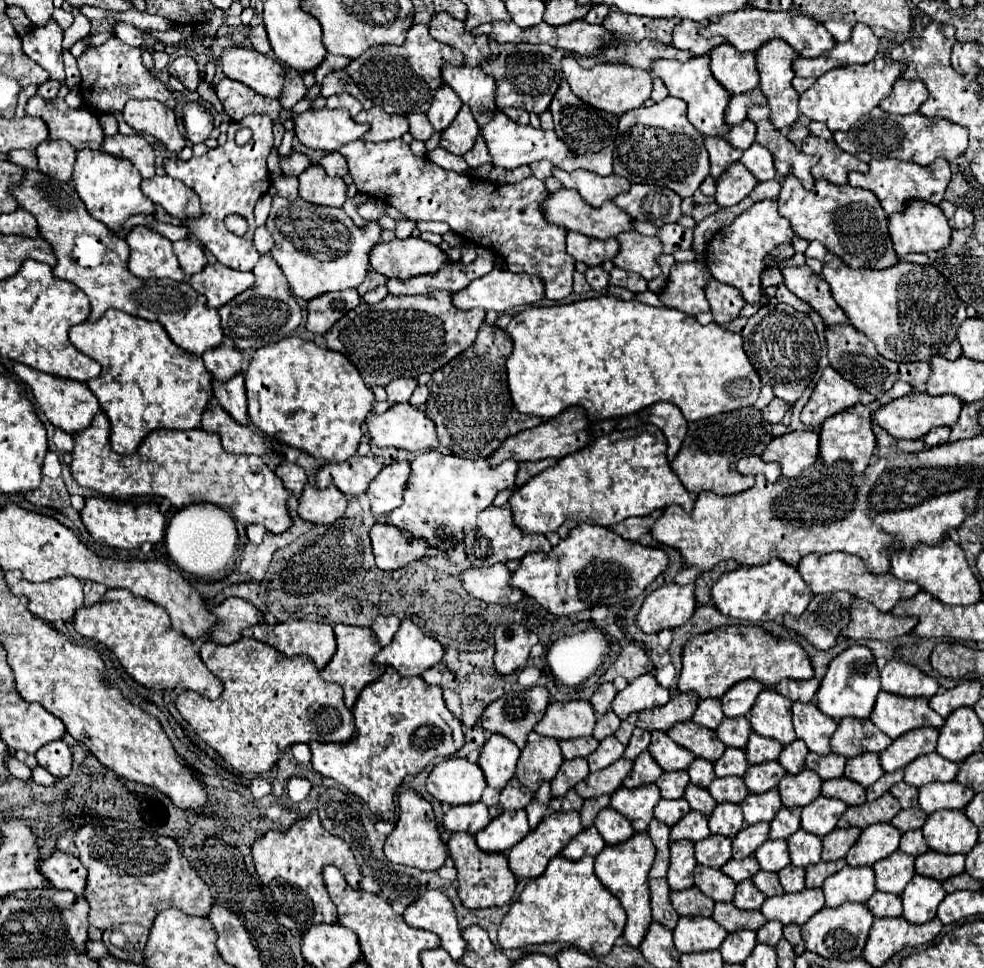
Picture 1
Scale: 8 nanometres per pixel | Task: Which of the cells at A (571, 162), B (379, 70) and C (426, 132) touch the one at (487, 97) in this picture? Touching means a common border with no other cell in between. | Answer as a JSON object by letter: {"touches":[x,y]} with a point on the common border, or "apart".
{"A":{"touches":[490,120]},"B":{"touches":[441,73]},"C":"apart"}

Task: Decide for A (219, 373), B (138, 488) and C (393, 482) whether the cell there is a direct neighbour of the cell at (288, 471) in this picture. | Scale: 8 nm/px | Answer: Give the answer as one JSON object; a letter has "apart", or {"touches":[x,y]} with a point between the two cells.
{"A":"apart","B":{"touches":[282,483]},"C":"apart"}

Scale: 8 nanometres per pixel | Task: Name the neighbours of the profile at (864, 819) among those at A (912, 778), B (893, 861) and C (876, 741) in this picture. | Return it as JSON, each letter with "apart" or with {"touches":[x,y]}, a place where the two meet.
{"A":"apart","B":"apart","C":"apart"}

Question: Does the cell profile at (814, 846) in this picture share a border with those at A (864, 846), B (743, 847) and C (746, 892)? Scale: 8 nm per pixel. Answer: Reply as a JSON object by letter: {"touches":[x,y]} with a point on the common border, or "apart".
{"A":"apart","B":"apart","C":"apart"}

